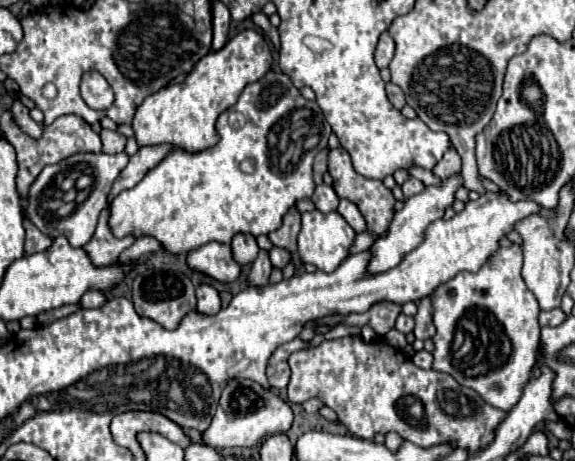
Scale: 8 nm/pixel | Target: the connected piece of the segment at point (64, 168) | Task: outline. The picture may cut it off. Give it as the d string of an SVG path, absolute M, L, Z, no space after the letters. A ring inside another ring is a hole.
M126 151L118 155L106 153L76 153L58 165L48 165L42 169L34 185L30 187L30 205L28 205L28 219L48 237L66 235L72 247L84 247L96 229L96 221L100 211L108 203L108 193L114 179L128 163ZM70 177L70 191L62 191L62 181Z

